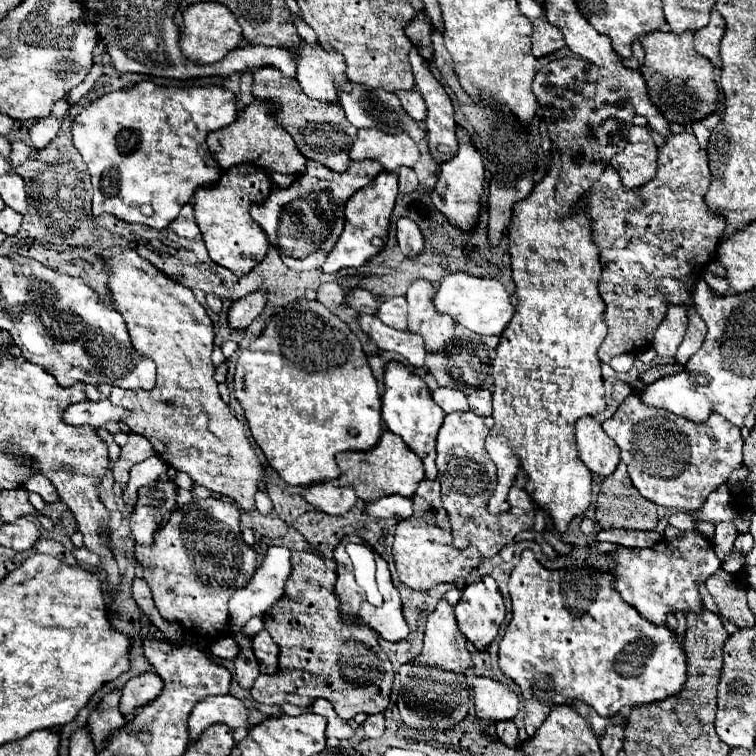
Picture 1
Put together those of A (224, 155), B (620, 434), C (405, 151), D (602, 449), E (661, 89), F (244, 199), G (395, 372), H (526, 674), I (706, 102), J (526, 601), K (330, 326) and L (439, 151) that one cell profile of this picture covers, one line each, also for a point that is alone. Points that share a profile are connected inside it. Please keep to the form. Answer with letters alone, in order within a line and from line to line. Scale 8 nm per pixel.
A
B
C
D
E I
F
G
H J
K
L

